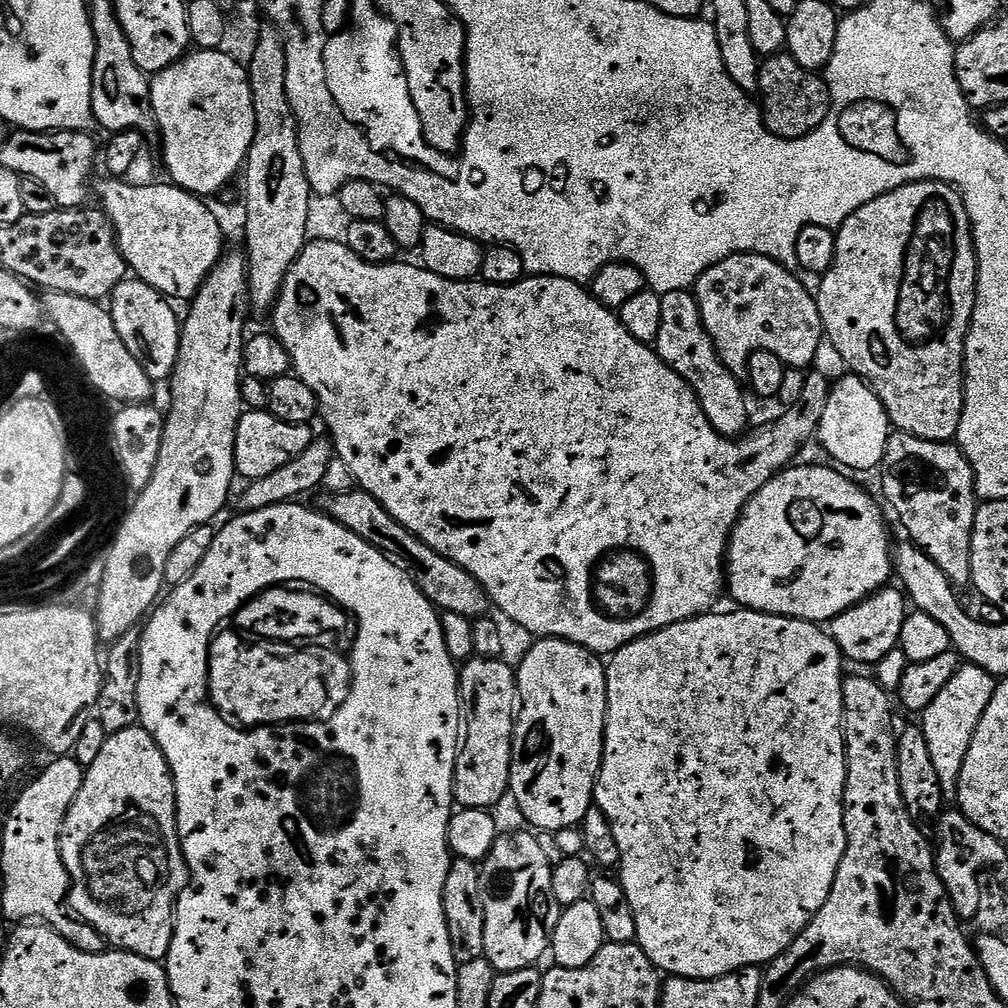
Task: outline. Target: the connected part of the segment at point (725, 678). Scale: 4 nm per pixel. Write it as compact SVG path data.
M713 610L702 616L695 616L677 624L666 626L649 636L638 638L616 652L611 653L606 664L608 674L608 713L604 723L604 761L600 764L600 773L596 779L595 807L606 814L610 822L610 830L614 830L614 838L618 838L620 863L618 865L618 879L626 890L626 898L630 902L630 910L634 910L634 926L636 927L635 943L650 958L652 965L661 973L669 977L681 976L683 980L713 980L739 968L754 968L767 966L778 954L785 952L806 930L806 926L822 910L826 898L830 898L830 886L834 886L834 878L838 874L838 866L846 854L846 826L844 825L844 787L848 777L846 766L846 750L844 749L844 707L842 706L842 686L846 675L846 659L835 639L827 631L824 632L819 623L810 620L796 620L793 616L771 616L765 612L749 612L735 610L736 612L720 612Z

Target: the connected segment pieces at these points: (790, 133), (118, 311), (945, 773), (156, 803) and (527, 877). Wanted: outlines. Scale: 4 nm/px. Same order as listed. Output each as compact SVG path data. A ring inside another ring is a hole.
M781 54L767 57L760 65L760 77L758 78L758 107L764 118L764 127L772 131L773 136L781 136L783 140L796 140L799 136L810 134L822 122L828 113L830 103L830 88L823 75L806 70L798 66L798 62L792 56Z
M135 278L122 281L110 297L110 311L114 330L118 330L118 338L122 338L126 350L130 350L134 358L138 358L142 367L148 369L148 377L153 382L171 381L172 371L178 362L182 320L179 315L176 317L176 312L171 306L173 307L169 297Z
M967 662L961 663L951 676L950 682L942 686L942 694L938 694L938 698L934 698L934 702L930 702L930 706L922 713L922 727L927 745L930 746L930 758L934 761L934 770L938 770L938 778L945 793L952 794L957 791L962 762L966 762L966 750L970 750L974 730L978 730L978 722L982 722L982 714L986 714L990 698L994 698L997 683L997 677L981 667Z
M139 726L127 728L109 735L106 746L102 746L98 758L94 758L94 762L85 771L82 790L78 790L78 798L74 798L74 802L66 814L64 827L60 830L60 853L70 881L67 903L70 905L71 911L73 908L98 935L105 936L112 943L109 945L113 949L133 952L135 956L141 956L147 960L167 961L172 941L176 902L188 884L188 867L180 849L180 835L176 829L176 787L172 771L158 746L158 742L154 742L154 738L144 728Z
M528 832L497 835L490 854L479 865L486 922L484 959L492 963L497 973L539 965L539 960L549 955L554 926L558 926L562 911L552 889L553 865L542 854L536 836Z

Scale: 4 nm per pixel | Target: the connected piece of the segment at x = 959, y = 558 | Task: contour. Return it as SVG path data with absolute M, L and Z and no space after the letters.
M896 430L889 435L886 442L886 454L883 464L878 469L878 475L880 488L888 499L887 507L896 511L901 526L908 531L907 539L918 545L931 560L938 562L942 574L946 574L953 586L960 590L964 587L967 589L972 582L970 554L978 497L976 477L972 474L970 462L964 457L964 451L952 442L927 440Z

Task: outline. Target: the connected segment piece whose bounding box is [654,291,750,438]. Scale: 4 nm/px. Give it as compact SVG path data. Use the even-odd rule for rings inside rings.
M691 291L671 292L661 296L660 301L662 326L658 326L658 338L654 345L656 353L691 386L696 397L700 399L710 426L714 426L720 436L739 438L745 435L750 428L748 404L744 401L745 389L742 384L740 389L740 384L736 381L737 375L718 358L714 342L702 322L695 295Z

